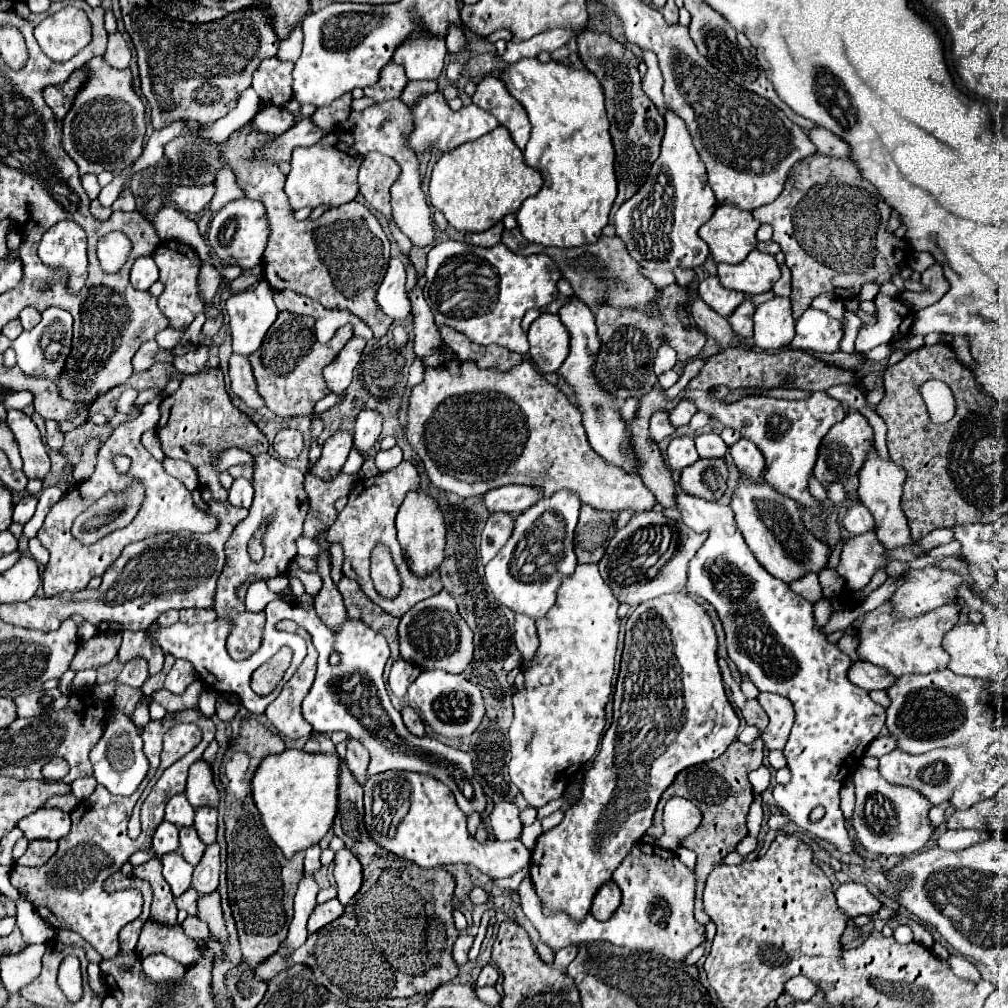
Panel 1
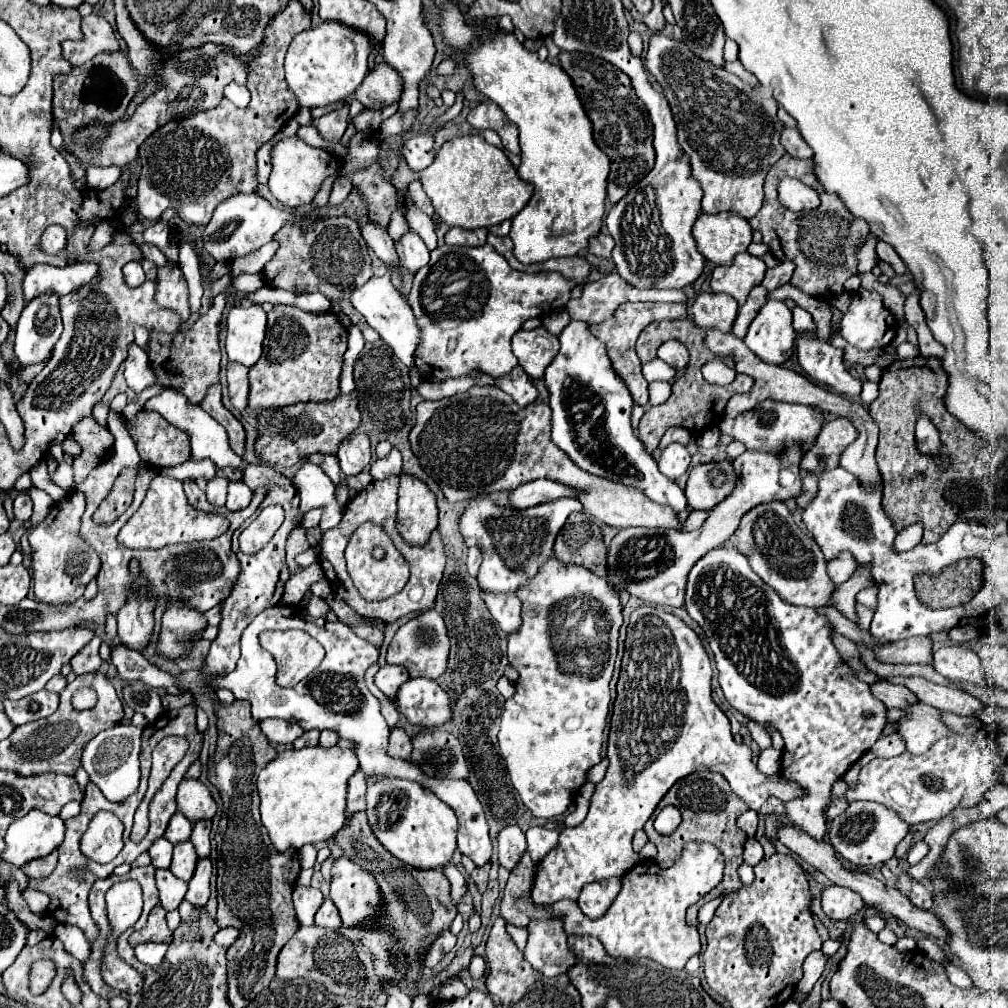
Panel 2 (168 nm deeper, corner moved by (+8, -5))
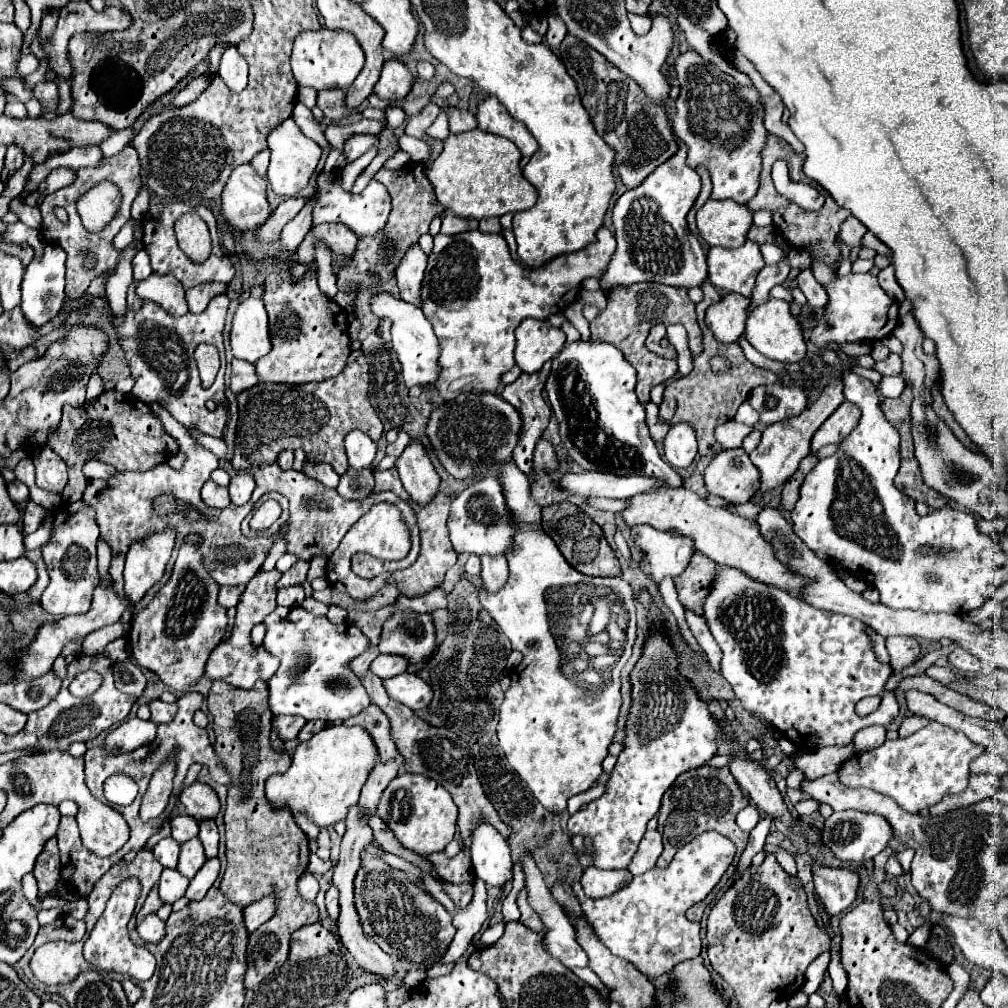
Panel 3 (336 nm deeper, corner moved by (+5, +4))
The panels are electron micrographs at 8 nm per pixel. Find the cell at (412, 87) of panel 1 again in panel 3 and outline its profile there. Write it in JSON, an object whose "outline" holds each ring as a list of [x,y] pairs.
{"outline":[[[390,107],[390,109],[386,109],[386,119],[388,119],[388,125],[390,125],[392,129],[396,129],[396,127],[400,127],[400,125],[404,123],[406,115],[404,115],[402,109],[398,109],[398,107]]]}

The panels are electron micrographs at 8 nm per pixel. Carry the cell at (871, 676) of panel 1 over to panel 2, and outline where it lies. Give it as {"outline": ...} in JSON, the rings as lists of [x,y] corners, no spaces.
{"outline":[[[885,678],[869,684],[871,686],[871,692],[875,698],[879,698],[887,708],[905,708],[913,702],[917,702],[915,694],[911,690],[907,690],[905,686],[897,686],[897,684],[891,684],[887,682]]]}

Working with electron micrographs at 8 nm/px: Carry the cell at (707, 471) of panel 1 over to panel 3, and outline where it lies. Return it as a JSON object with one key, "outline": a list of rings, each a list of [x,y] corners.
{"outline":[[[724,449],[720,455],[716,455],[710,461],[710,465],[704,473],[704,481],[706,481],[708,493],[724,497],[734,503],[746,503],[754,497],[756,489],[760,489],[760,471],[752,465],[752,461],[744,449]]]}

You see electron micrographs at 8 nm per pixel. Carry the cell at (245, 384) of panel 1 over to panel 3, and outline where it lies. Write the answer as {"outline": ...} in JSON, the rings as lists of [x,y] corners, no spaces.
{"outline":[[[232,359],[232,375],[230,375],[230,389],[234,393],[240,393],[244,389],[250,389],[252,385],[258,383],[256,377],[256,369],[252,363],[248,361],[240,361],[240,359]]]}

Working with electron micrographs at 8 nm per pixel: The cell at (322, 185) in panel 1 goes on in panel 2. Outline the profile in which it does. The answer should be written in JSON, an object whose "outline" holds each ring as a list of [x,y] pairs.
{"outline":[[[291,136],[281,140],[279,144],[275,144],[273,148],[273,172],[269,176],[269,192],[285,206],[285,208],[301,208],[301,206],[309,206],[313,196],[321,190],[321,184],[333,176],[341,172],[341,158],[337,154],[329,154],[327,150],[321,148],[313,148],[309,144],[305,144],[303,140]]]}

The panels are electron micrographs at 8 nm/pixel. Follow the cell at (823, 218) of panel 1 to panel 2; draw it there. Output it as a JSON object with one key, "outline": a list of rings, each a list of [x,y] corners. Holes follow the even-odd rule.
{"outline":[[[785,154],[781,160],[775,162],[775,166],[769,170],[765,180],[765,200],[763,208],[757,212],[755,218],[749,220],[753,230],[759,230],[763,234],[763,242],[771,248],[771,252],[779,252],[783,260],[793,260],[795,272],[791,278],[791,286],[803,290],[809,296],[823,296],[833,298],[839,296],[845,288],[843,284],[857,274],[857,252],[863,246],[869,224],[863,218],[853,216],[845,202],[837,198],[837,194],[825,192],[825,188],[815,180],[813,174],[813,162],[811,160],[799,160]],[[779,178],[801,178],[805,184],[813,186],[821,196],[821,206],[817,210],[803,210],[803,212],[791,212],[777,202],[777,182]]]}

